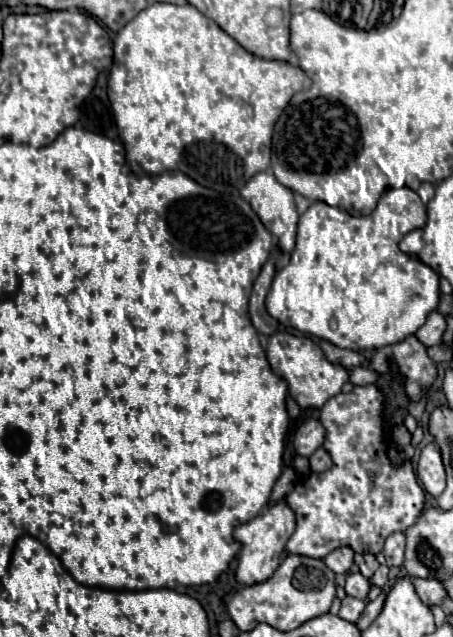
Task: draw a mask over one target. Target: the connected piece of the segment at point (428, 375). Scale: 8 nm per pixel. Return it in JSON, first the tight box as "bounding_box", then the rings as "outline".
{"bounding_box":[370,336,436,398],"outline":[[[408,336],[398,344],[378,350],[370,360],[370,368],[380,374],[386,372],[388,356],[394,358],[400,372],[406,376],[406,394],[412,398],[420,398],[422,392],[436,380],[436,364],[428,358],[426,346],[416,336]]]}

